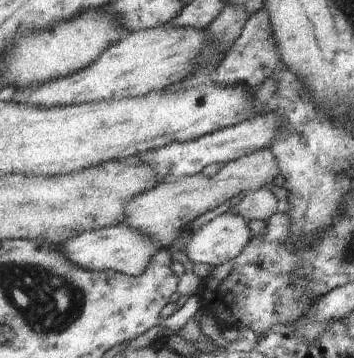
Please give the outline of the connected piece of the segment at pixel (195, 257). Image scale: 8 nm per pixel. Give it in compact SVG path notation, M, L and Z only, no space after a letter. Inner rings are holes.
M226 211L204 226L199 228L188 240L183 248L184 260L190 264L194 264L200 269L215 268L221 264L230 262L250 244L253 240L252 231L248 228L248 220L239 213Z

